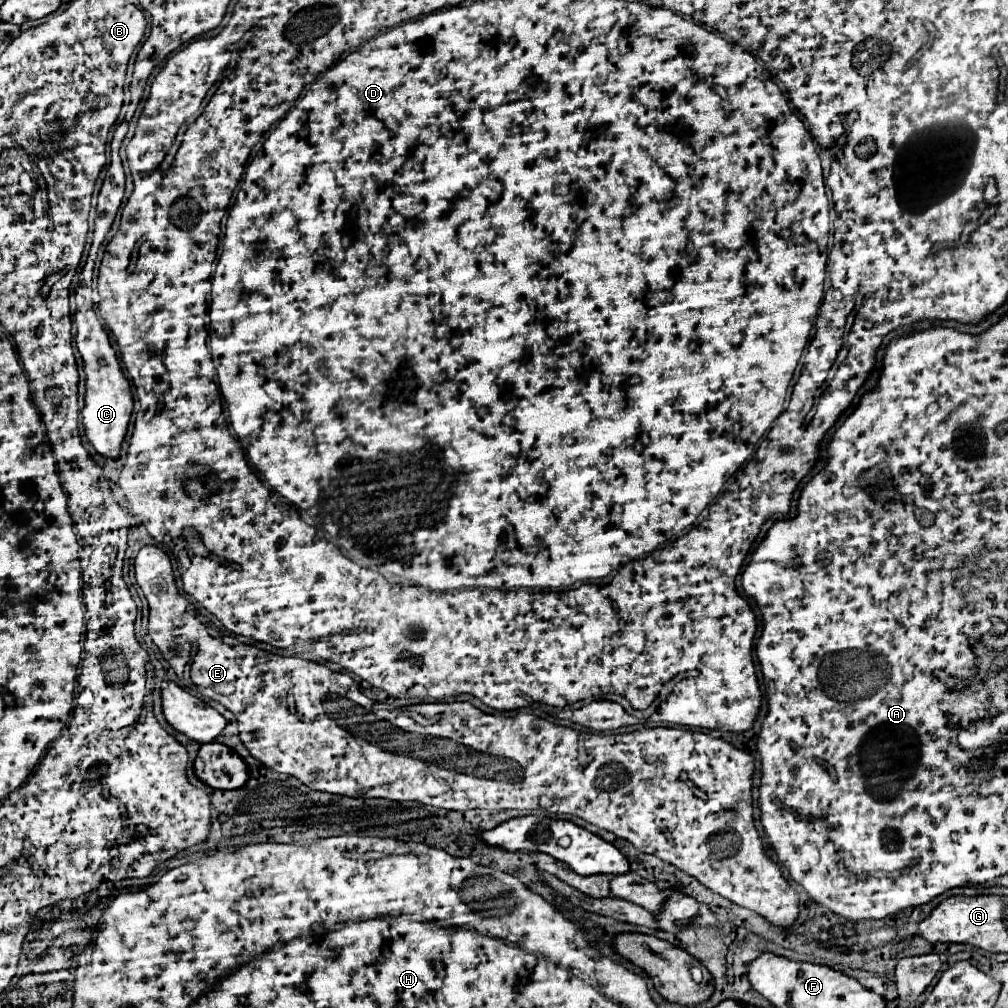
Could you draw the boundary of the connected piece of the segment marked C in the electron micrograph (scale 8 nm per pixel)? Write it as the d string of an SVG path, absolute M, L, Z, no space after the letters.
M75 315L73 317L77 334L77 350L79 350L79 354L81 354L81 358L83 358L83 366L85 366L85 408L83 408L83 412L81 412L81 414L83 414L85 436L87 436L87 440L93 444L93 448L95 448L101 456L117 458L117 456L119 456L119 450L121 450L121 444L123 444L123 440L125 440L125 434L127 434L127 426L129 426L129 420L131 420L131 412L133 412L133 394L131 394L131 386L129 386L127 378L123 376L123 370L121 370L121 364L119 364L119 360L117 360L117 354L115 354L115 350L113 350L111 342L109 342L109 334L107 334L107 332L105 332L105 328L99 324L99 320L97 320L97 318L87 318L83 324L79 324L79 326L77 326Z

